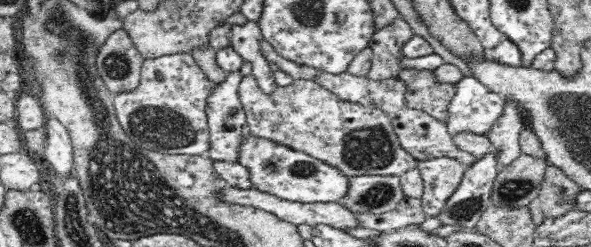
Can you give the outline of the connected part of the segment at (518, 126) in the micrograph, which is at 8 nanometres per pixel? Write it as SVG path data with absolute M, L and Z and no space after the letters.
M503 98L502 112L487 133L494 147L502 147L501 166L510 164L521 153L519 137L528 128L528 114L520 100Z

